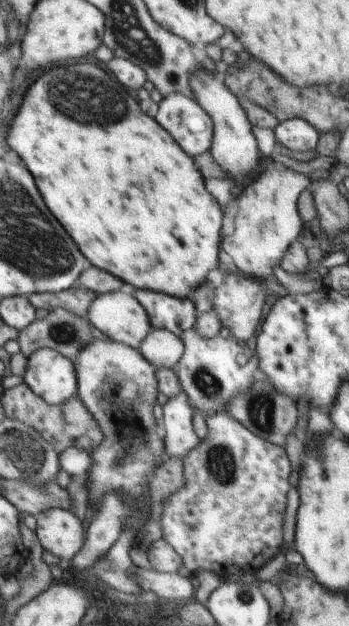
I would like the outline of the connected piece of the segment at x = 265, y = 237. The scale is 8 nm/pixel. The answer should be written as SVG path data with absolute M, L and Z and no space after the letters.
M275 164L269 165L240 193L235 231L219 243L220 249L233 259L240 273L259 281L273 277L285 251L301 233L303 221L297 203L299 195L310 186L306 175L283 165L279 168Z

